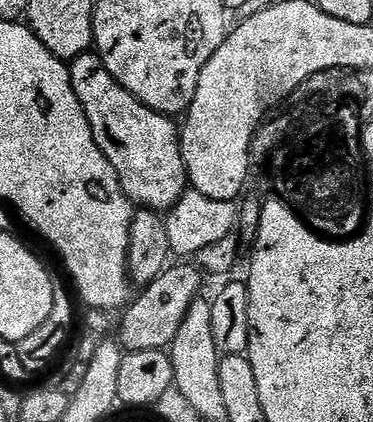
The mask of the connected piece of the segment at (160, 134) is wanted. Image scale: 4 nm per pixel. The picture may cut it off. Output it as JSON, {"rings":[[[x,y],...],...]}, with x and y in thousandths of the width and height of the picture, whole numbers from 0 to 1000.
{"rings":[[[255,123],[212,128],[190,140],[182,168],[193,206],[241,284],[263,351],[306,389],[316,427],[338,464],[367,491],[421,502],[448,502],[507,448],[504,400],[483,358],[483,308],[458,277],[381,246],[273,152]]]}

